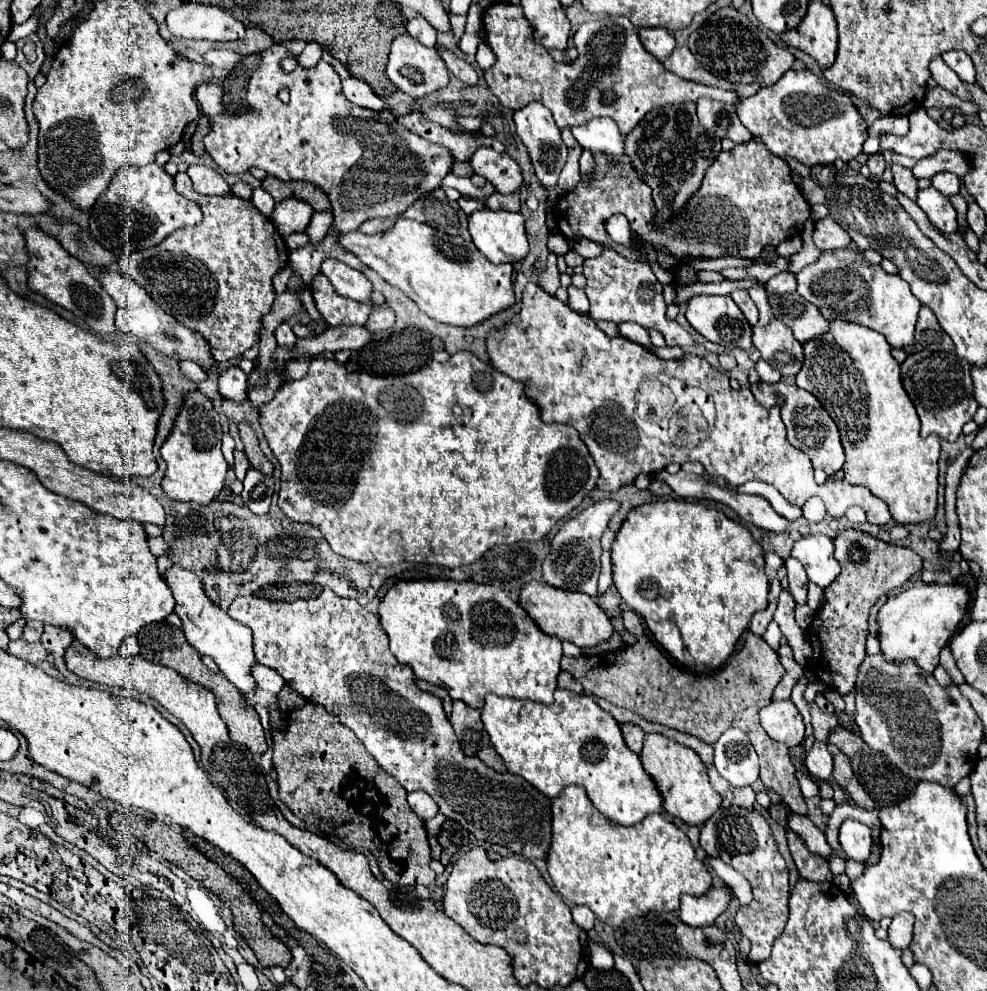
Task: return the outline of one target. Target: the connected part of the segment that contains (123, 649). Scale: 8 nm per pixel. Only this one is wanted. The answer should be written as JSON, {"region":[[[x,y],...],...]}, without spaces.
{"region":[[[132,635],[132,637],[126,637],[126,641],[122,641],[118,653],[120,653],[122,657],[134,657],[134,655],[138,655],[138,653],[140,653],[138,639],[136,639],[134,635]]]}

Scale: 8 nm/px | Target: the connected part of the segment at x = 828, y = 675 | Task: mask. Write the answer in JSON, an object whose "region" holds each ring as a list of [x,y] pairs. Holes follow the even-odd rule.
{"region":[[[846,529],[838,533],[834,545],[838,563],[842,565],[842,573],[838,581],[834,581],[834,585],[828,585],[824,589],[824,603],[814,613],[814,621],[808,629],[808,637],[812,639],[812,651],[814,651],[808,667],[816,673],[816,677],[824,685],[834,687],[840,695],[846,695],[854,689],[858,665],[866,657],[864,653],[864,641],[868,637],[866,623],[872,605],[878,601],[878,597],[886,595],[894,587],[904,585],[912,575],[920,573],[922,559],[908,547],[884,543],[856,529]],[[854,545],[860,545],[864,549],[862,563],[854,563],[850,557],[850,549]]]}

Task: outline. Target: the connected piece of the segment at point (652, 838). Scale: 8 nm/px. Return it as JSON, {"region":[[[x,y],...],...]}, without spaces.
{"region":[[[574,785],[566,787],[552,801],[552,843],[550,851],[546,853],[546,865],[554,887],[566,901],[588,905],[592,913],[610,927],[618,927],[622,921],[638,917],[638,913],[648,913],[650,909],[676,911],[682,893],[702,895],[704,889],[712,885],[712,877],[706,865],[696,857],[686,833],[672,825],[666,817],[654,813],[638,825],[618,825],[598,813],[584,789]]]}

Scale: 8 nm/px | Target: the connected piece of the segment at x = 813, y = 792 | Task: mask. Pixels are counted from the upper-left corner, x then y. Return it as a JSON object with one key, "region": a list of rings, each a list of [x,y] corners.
{"region":[[[798,763],[798,769],[796,769],[796,779],[798,779],[798,785],[800,785],[800,793],[802,793],[806,799],[818,795],[818,785],[812,783],[806,775],[802,775],[802,771],[800,771],[800,763]]]}

